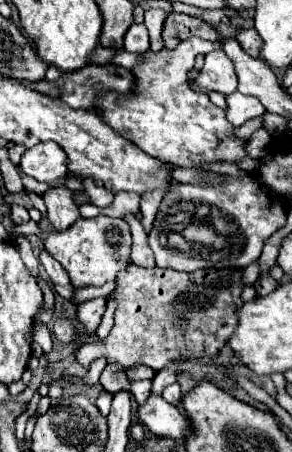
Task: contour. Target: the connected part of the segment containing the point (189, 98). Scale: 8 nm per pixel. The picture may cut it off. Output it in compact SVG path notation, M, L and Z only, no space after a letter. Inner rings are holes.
M187 38L173 50L149 50L143 64L131 70L137 78L133 96L103 94L103 98L99 98L103 120L143 152L173 166L201 168L203 164L217 162L237 164L241 158L247 158L249 140L235 136L235 126L225 118L225 112L211 104L205 94L195 94L183 84L187 82L187 72L194 67L197 54L211 50L219 50L219 42L201 38Z

